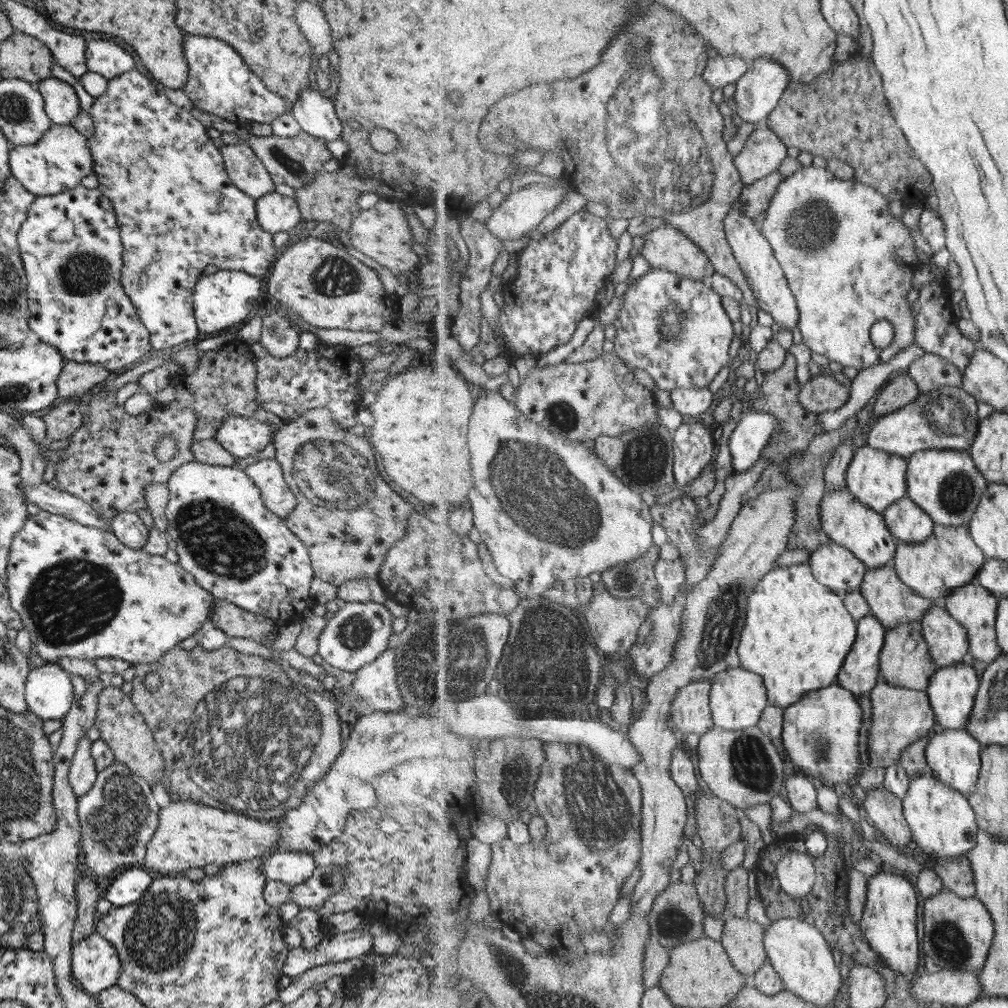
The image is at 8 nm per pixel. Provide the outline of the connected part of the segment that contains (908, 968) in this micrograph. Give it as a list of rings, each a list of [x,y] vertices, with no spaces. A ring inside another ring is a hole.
[[[881,872],[870,878],[867,903],[859,924],[864,938],[876,953],[887,960],[886,963],[892,970],[910,977],[919,968],[919,960],[921,960],[921,950],[919,950],[921,944],[917,934],[917,920],[919,920],[917,910],[919,910],[917,890],[909,877]]]

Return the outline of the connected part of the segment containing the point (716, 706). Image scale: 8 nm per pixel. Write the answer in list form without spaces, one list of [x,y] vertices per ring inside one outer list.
[[[743,667],[720,672],[713,679],[710,707],[714,724],[730,731],[740,731],[760,723],[764,710],[769,706],[768,688],[764,678]]]

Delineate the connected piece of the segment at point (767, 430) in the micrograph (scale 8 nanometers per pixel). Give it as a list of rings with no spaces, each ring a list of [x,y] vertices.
[[[753,410],[744,412],[727,442],[733,467],[741,472],[748,471],[762,458],[764,450],[777,433],[777,427],[779,420],[776,415]]]

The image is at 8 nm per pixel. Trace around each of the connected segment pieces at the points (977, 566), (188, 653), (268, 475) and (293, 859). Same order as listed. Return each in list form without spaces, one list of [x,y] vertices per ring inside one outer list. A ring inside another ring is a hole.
[[[936,524],[934,533],[925,542],[899,542],[892,565],[900,579],[918,595],[942,602],[955,588],[976,583],[978,572],[988,559],[973,538],[968,525]]]
[[[197,644],[192,649],[184,651],[175,646],[163,653],[161,658],[149,664],[136,664],[131,681],[131,691],[128,694],[132,705],[140,712],[143,722],[151,731],[151,737],[159,755],[164,760],[164,776],[169,779],[168,796],[170,800],[177,800],[179,796],[188,798],[190,802],[209,805],[210,807],[237,813],[237,816],[252,817],[253,820],[269,821],[287,809],[297,808],[302,797],[329,770],[337,755],[341,752],[341,738],[339,737],[339,718],[335,709],[338,702],[332,698],[306,689],[300,683],[293,683],[281,669],[277,662],[263,659],[257,655],[246,655],[231,649],[228,645],[207,650]],[[148,672],[156,672],[160,676],[160,684],[155,691],[147,691],[141,683]]]
[[[264,458],[247,465],[242,470],[259,489],[263,506],[281,519],[287,518],[296,500],[287,487],[279,463],[274,458]]]
[[[277,852],[263,860],[261,875],[266,881],[273,880],[293,886],[310,878],[315,868],[311,852]]]

